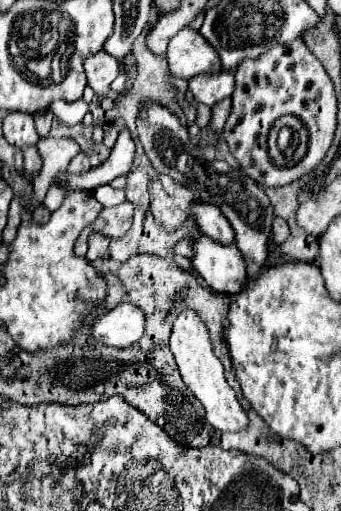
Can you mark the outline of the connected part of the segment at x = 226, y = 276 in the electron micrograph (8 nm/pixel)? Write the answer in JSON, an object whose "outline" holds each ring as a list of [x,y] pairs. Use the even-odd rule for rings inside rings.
{"outline":[[[205,234],[191,240],[193,268],[215,290],[237,294],[247,282],[247,262],[235,244],[221,244]]]}

